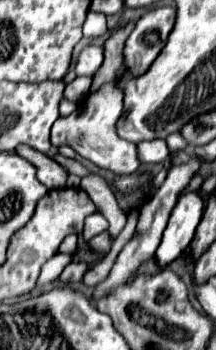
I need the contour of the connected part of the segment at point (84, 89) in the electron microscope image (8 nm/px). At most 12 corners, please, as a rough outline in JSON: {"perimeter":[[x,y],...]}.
{"perimeter":[[76,78],[66,84],[64,96],[80,102],[88,96],[88,80]]}

